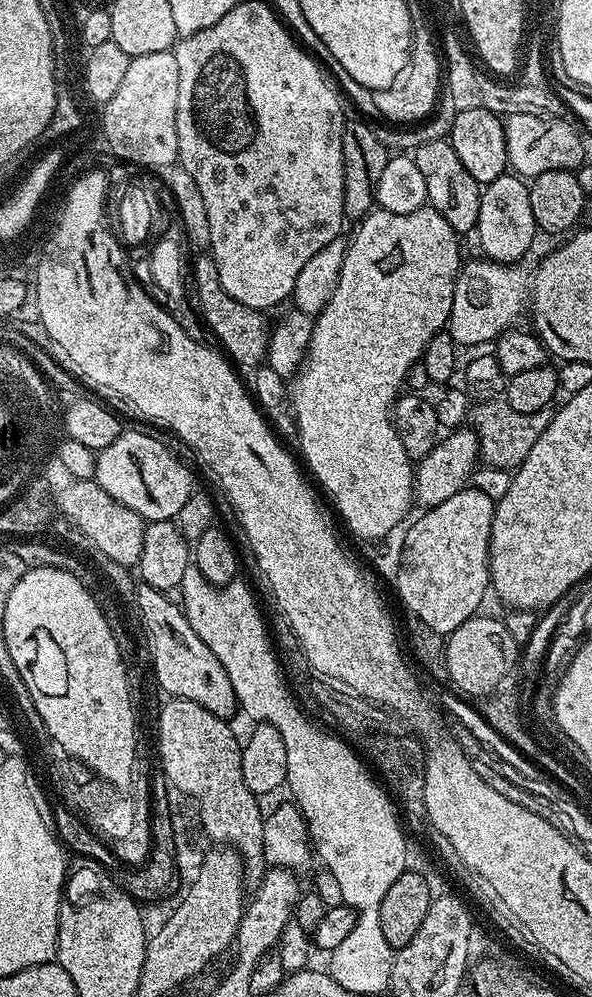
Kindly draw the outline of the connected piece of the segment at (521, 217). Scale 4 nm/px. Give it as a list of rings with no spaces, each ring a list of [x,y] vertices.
[[[505,174],[494,178],[494,182],[483,185],[480,193],[480,213],[474,229],[474,236],[480,239],[480,248],[489,260],[497,260],[499,264],[516,264],[532,248],[538,237],[538,229],[534,222],[534,210],[530,210],[530,194],[528,184],[515,174]]]

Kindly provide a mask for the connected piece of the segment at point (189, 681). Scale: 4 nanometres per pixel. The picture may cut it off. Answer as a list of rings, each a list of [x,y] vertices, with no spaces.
[[[143,582],[138,583],[135,592],[134,601],[140,612],[144,640],[152,653],[155,683],[161,693],[169,692],[169,697],[194,702],[218,717],[232,718],[238,712],[234,686],[230,686],[230,678],[226,670],[222,670],[222,662],[218,662],[214,650],[194,634],[194,626],[190,626],[183,607],[172,598]]]

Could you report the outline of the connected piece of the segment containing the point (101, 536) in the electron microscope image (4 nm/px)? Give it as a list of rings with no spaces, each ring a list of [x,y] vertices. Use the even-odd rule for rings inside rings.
[[[73,479],[65,484],[58,492],[58,508],[73,527],[114,562],[127,561],[139,565],[146,522],[134,514],[134,510],[122,506],[122,502],[110,498],[110,494],[106,494],[106,490],[102,490],[95,479]]]

